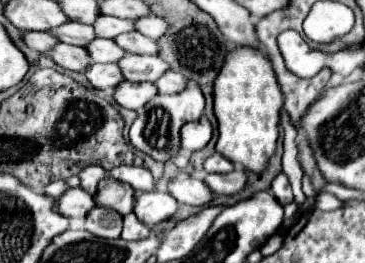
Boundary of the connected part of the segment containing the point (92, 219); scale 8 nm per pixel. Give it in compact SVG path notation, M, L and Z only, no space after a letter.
M97 206L85 218L85 230L99 238L119 238L123 230L123 216L115 210L105 210Z

